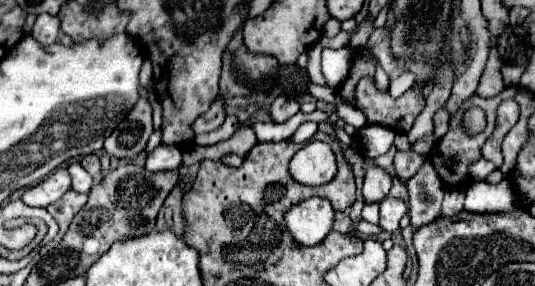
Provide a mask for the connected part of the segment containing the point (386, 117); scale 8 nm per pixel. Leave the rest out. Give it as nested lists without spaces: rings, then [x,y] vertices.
[[[363,77],[355,85],[355,107],[365,113],[367,121],[397,133],[407,133],[411,129],[425,103],[419,85],[413,85],[399,99],[393,99],[389,91],[379,91],[373,77]]]

